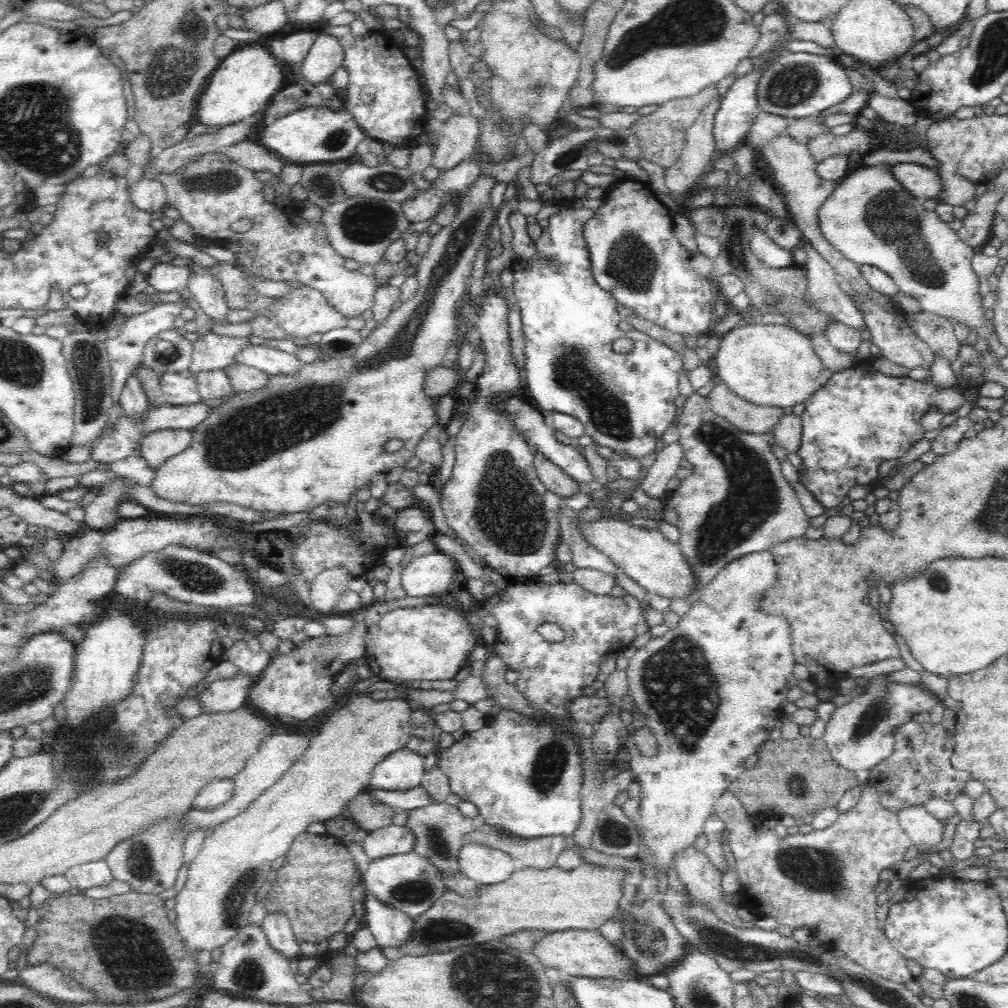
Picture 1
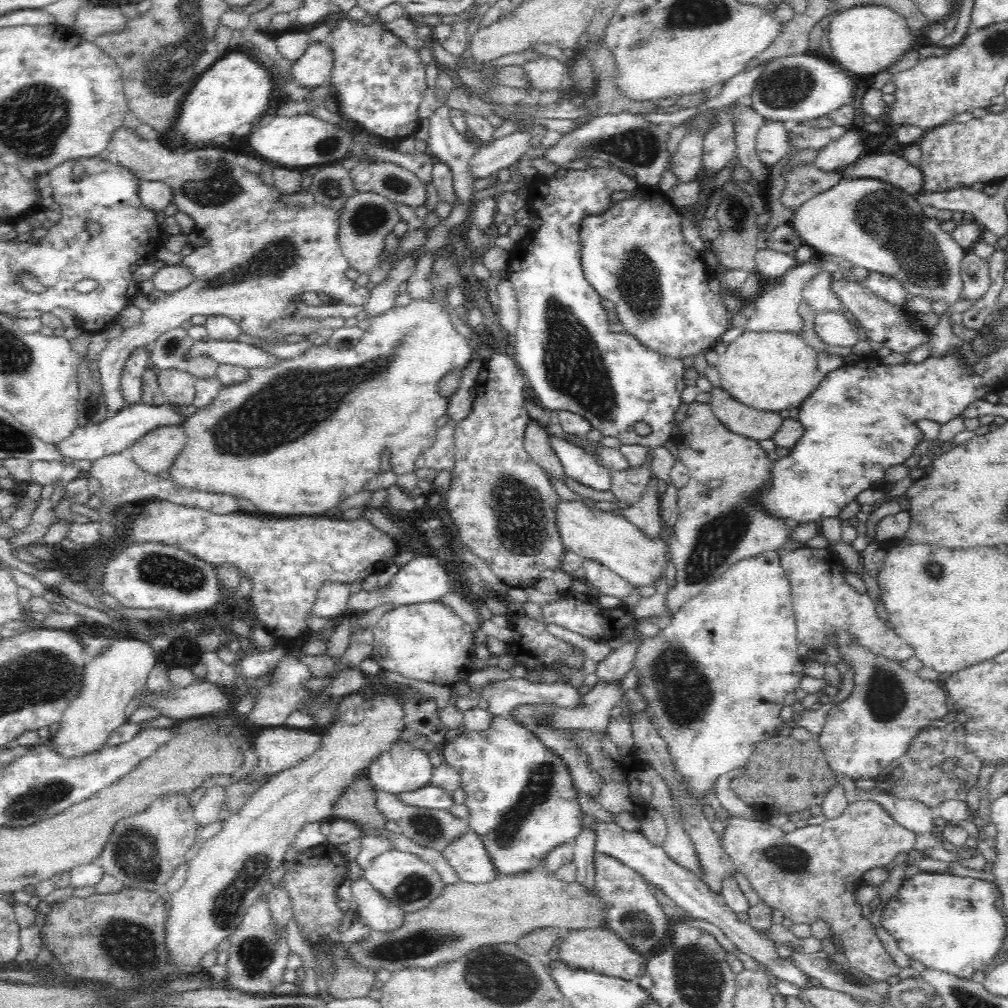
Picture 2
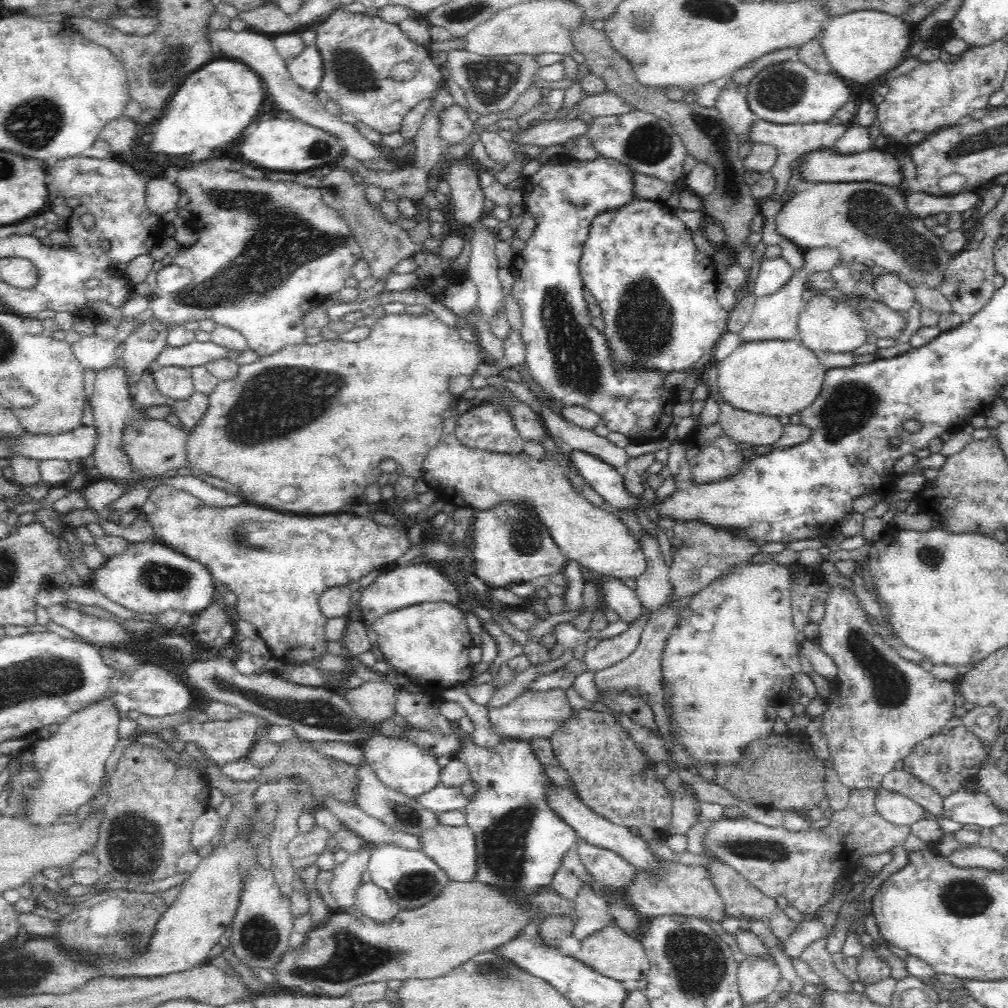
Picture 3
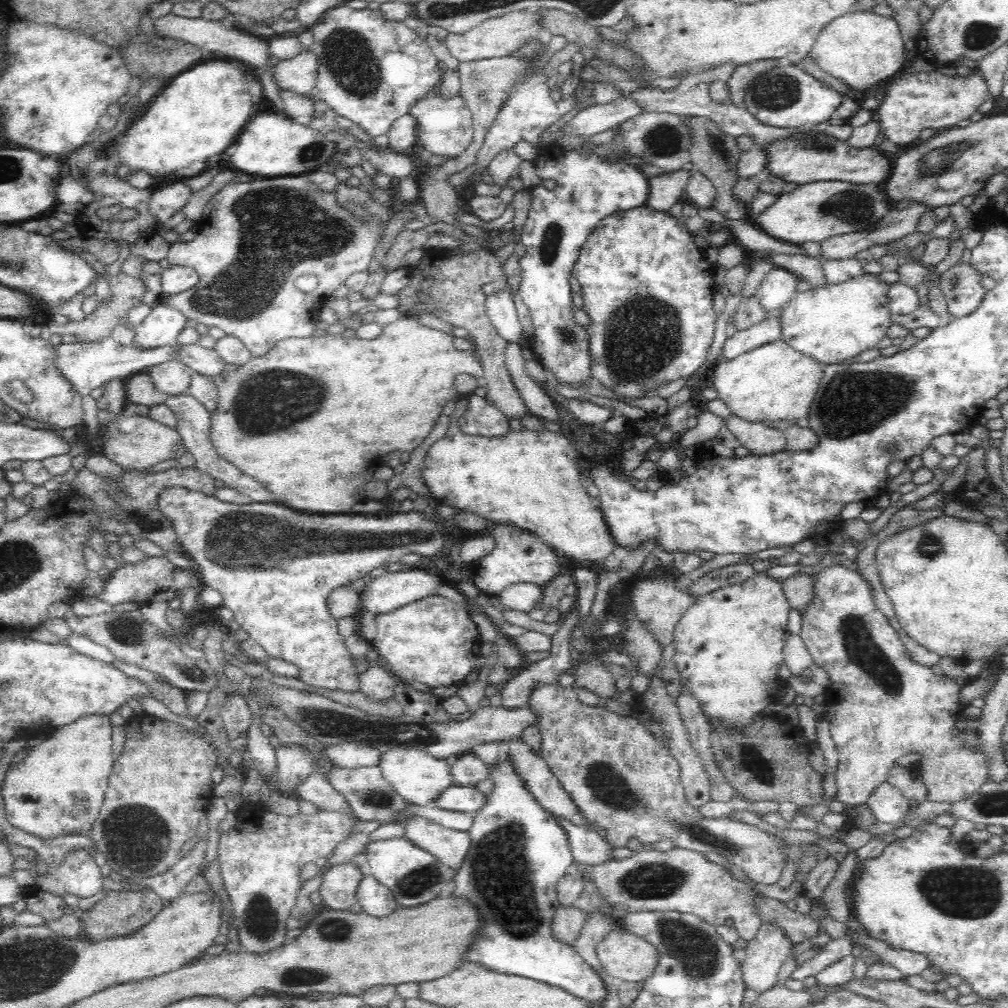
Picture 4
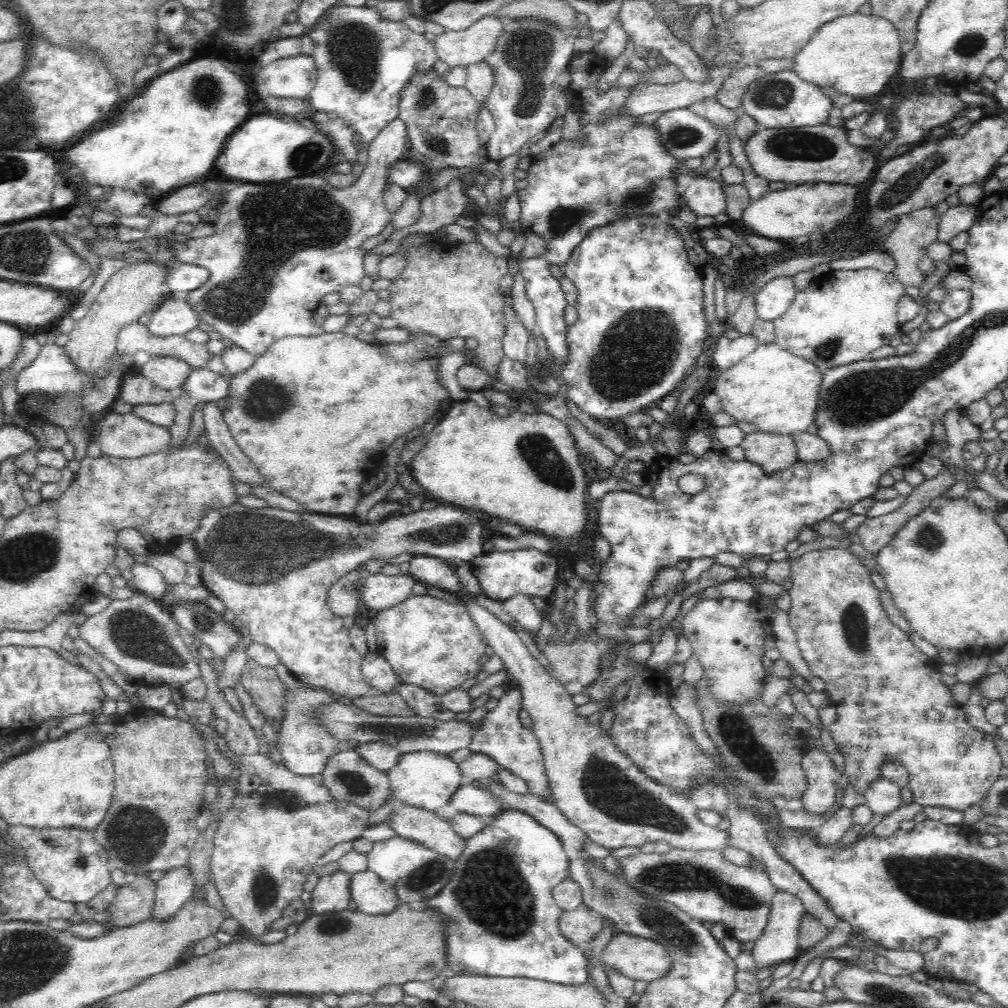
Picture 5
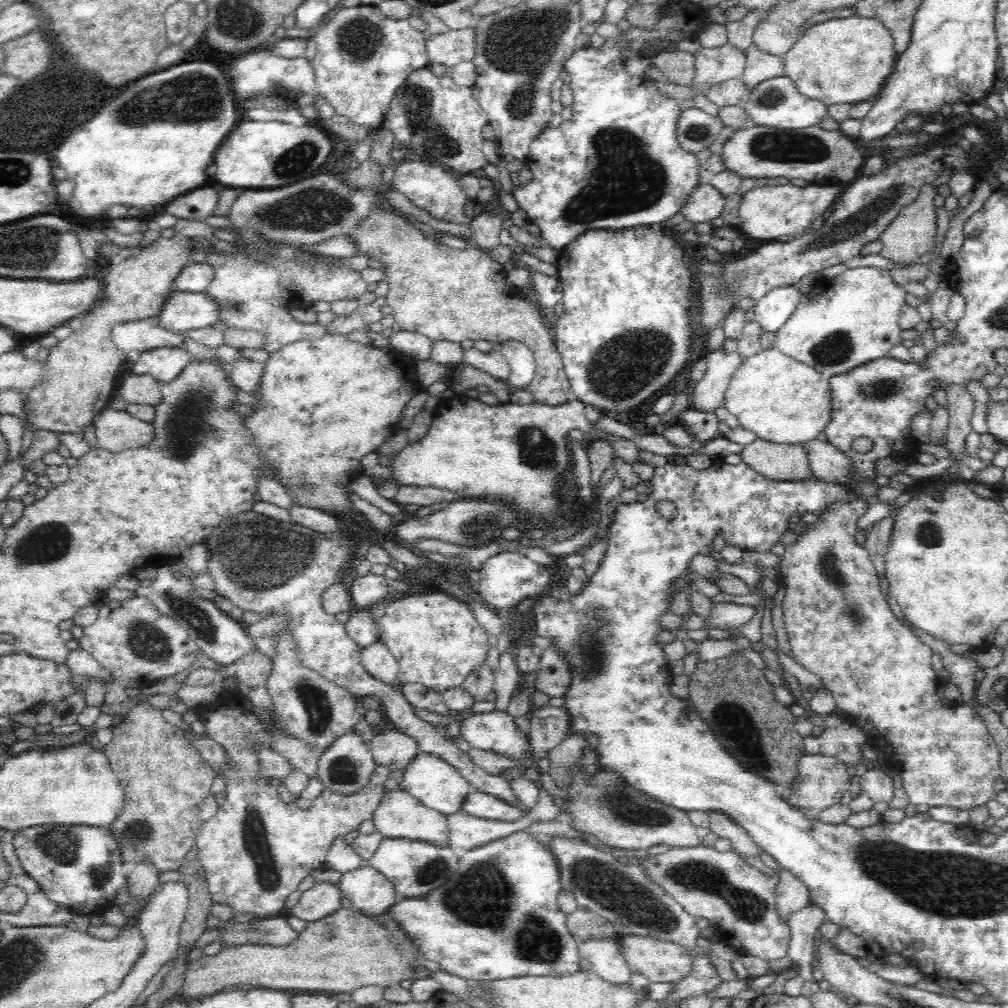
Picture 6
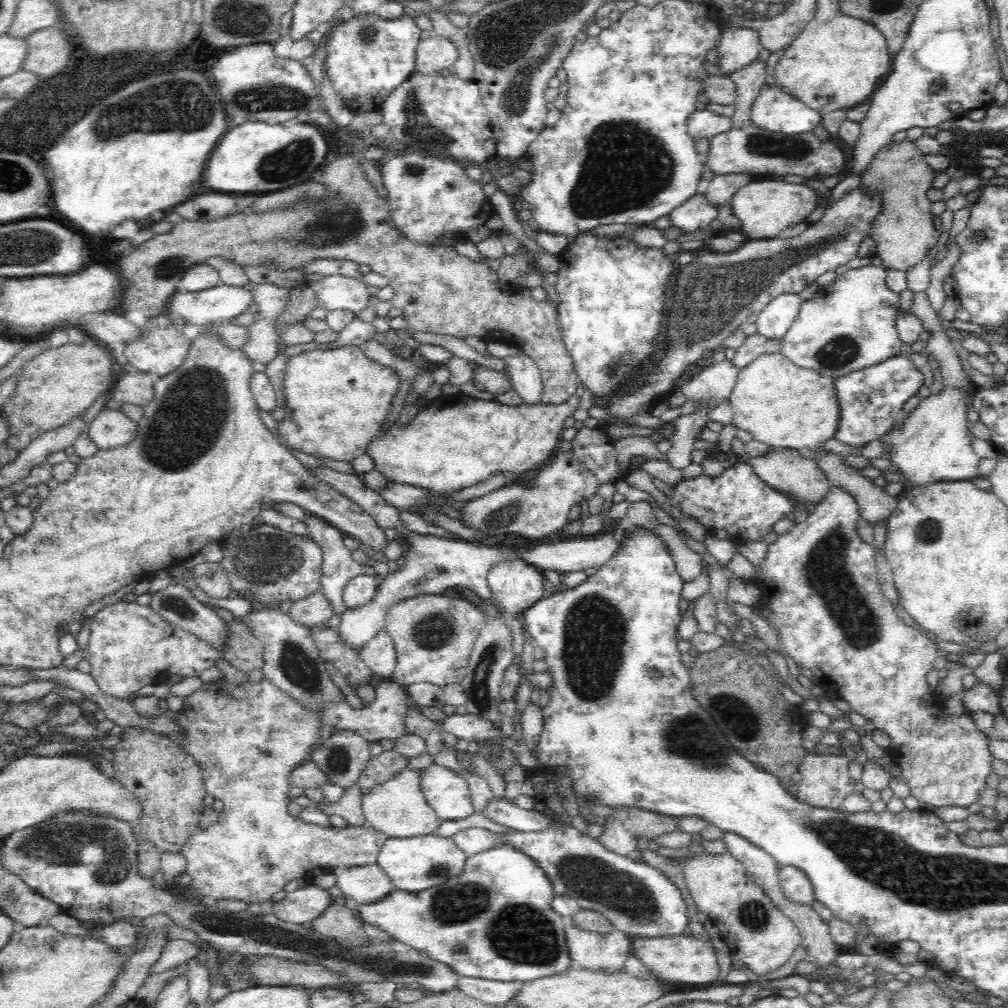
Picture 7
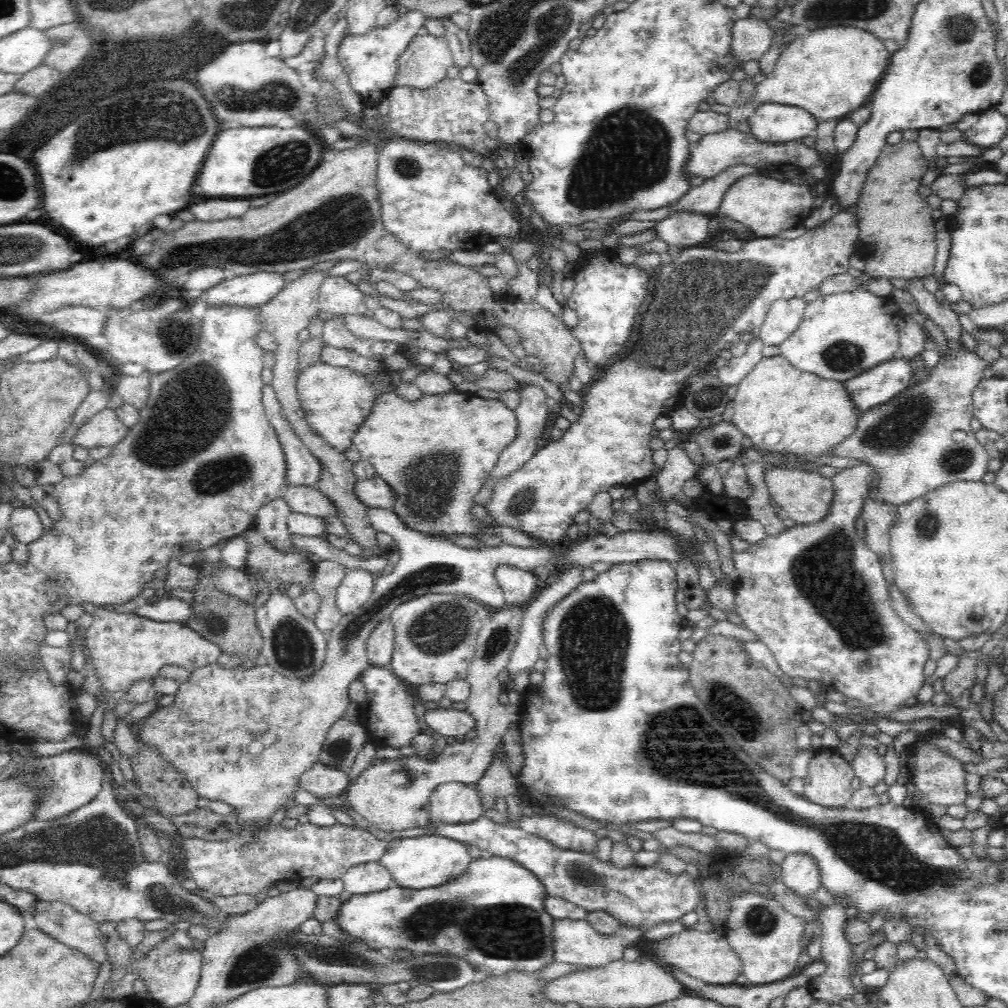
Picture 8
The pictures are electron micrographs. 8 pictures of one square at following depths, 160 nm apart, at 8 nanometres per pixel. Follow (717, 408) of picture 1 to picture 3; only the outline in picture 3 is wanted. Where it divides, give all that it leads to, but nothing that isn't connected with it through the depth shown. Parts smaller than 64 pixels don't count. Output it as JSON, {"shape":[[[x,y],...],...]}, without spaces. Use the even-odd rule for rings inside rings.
{"shape":[[[725,400],[718,402],[717,422],[732,440],[754,445],[773,445],[782,435],[784,425],[779,417],[746,412]]]}

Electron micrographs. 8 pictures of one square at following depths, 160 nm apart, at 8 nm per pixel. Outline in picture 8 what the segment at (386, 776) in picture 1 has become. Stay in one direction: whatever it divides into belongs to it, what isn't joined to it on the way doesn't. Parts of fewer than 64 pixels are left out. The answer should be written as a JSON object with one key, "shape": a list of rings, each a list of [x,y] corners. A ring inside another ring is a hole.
{"shape":[[[444,782],[430,794],[431,821],[442,824],[468,824],[482,817],[482,800],[475,784]]]}

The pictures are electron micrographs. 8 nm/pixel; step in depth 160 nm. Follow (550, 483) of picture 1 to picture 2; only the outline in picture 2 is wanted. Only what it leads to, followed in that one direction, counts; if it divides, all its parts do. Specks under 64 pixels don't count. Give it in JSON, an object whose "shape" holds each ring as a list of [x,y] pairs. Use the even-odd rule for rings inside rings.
{"shape":[[[531,420],[525,430],[524,444],[530,459],[542,468],[547,478],[563,482],[567,476],[561,462],[558,460],[554,449],[548,443],[548,430],[546,427]]]}

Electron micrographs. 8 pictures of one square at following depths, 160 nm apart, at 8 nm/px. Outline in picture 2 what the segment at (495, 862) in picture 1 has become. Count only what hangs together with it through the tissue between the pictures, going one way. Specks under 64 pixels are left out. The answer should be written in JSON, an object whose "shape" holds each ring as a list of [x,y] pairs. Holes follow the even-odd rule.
{"shape":[[[476,831],[458,837],[441,853],[462,882],[484,884],[504,875],[493,865],[490,853]]]}

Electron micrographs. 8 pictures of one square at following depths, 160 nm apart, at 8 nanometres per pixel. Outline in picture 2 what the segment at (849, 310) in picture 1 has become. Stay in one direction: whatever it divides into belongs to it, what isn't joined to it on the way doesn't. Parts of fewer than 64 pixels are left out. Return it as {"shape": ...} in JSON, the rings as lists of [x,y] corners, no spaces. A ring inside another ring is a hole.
{"shape":[[[831,268],[820,270],[818,274],[812,274],[812,276],[813,278],[800,292],[800,302],[807,304],[815,313],[840,313],[839,310],[842,310],[844,306],[838,295],[832,291],[834,279]]]}

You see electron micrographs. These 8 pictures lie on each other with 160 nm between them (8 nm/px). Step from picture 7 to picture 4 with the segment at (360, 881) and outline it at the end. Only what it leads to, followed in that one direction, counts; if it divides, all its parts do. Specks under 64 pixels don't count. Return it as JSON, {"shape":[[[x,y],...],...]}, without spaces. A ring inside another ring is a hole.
{"shape":[[[370,873],[363,876],[357,890],[357,903],[367,915],[376,917],[388,916],[400,907],[392,892],[380,884]]]}

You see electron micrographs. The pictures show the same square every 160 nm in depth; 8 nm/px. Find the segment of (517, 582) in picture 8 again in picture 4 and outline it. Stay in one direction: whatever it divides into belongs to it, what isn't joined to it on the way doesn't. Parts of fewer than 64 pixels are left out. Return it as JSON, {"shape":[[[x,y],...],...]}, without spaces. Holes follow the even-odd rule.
{"shape":[[[490,523],[490,537],[494,540],[494,550],[487,556],[468,565],[472,582],[487,595],[499,595],[506,586],[516,582],[533,582],[543,586],[560,572],[559,554],[546,545],[532,530],[518,528],[512,523]]]}

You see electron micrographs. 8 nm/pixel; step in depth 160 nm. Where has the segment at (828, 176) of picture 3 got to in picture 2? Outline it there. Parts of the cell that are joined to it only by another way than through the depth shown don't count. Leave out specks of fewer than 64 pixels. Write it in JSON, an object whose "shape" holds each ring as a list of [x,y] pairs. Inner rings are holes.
{"shape":[[[879,154],[860,157],[855,163],[842,170],[842,173],[847,178],[870,176],[870,178],[884,180],[912,196],[925,192],[922,169],[918,165],[909,163],[904,156]]]}

